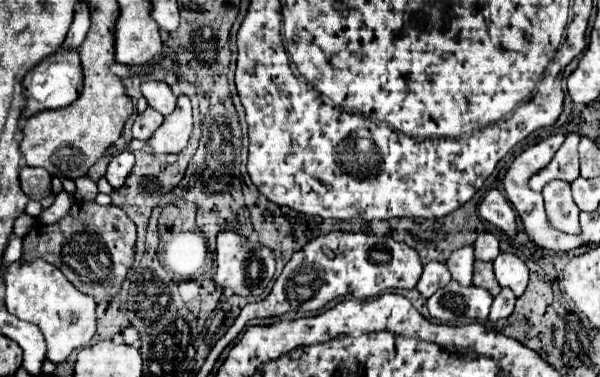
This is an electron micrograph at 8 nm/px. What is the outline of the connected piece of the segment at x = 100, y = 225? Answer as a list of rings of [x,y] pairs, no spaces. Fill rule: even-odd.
[[[73,201],[69,213],[53,225],[37,223],[23,237],[23,261],[45,259],[57,265],[63,275],[83,293],[95,297],[97,303],[111,301],[129,267],[133,265],[135,253],[135,223],[115,205],[99,205],[95,201]]]

